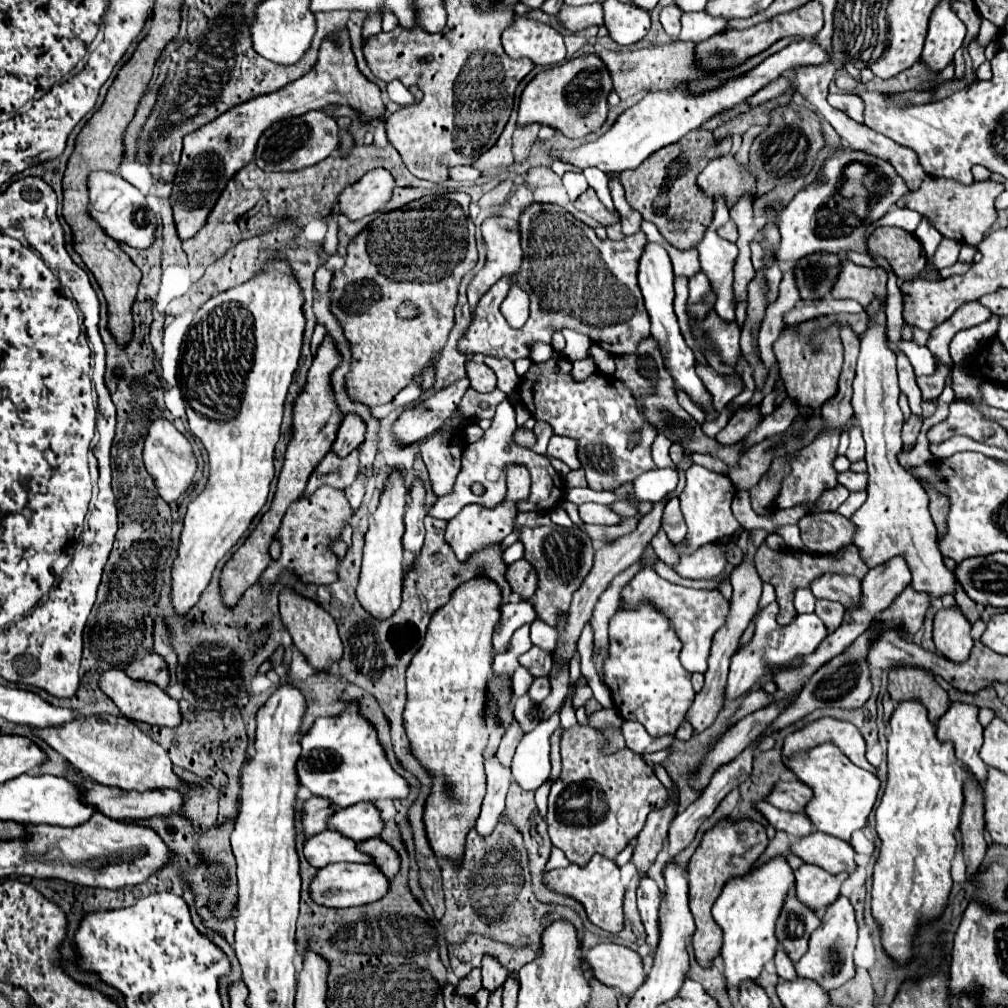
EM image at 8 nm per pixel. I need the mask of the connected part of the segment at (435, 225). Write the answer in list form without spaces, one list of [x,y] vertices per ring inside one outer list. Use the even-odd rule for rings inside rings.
[[[445,193],[411,201],[401,209],[379,215],[349,243],[345,257],[347,263],[333,275],[331,281],[331,309],[343,325],[345,337],[351,341],[353,351],[353,367],[347,375],[349,397],[363,401],[369,407],[385,405],[403,387],[413,383],[417,373],[421,373],[423,393],[433,387],[435,364],[455,325],[459,283],[477,263],[475,225],[469,217],[469,201],[471,197],[467,193]],[[403,303],[417,307],[419,315],[413,319],[401,319],[397,311]]]

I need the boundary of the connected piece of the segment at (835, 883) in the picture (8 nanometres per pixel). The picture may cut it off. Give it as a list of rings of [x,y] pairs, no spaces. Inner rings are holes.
[[[801,865],[795,871],[797,899],[801,899],[801,903],[805,903],[805,907],[813,911],[829,907],[837,899],[841,883],[848,876],[848,873],[831,875],[817,865]]]

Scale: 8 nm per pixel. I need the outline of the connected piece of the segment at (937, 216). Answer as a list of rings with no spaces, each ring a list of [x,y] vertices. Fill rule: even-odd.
[[[925,177],[921,187],[897,201],[897,207],[913,209],[921,215],[927,215],[931,223],[943,233],[943,237],[955,239],[959,243],[971,243],[979,245],[985,233],[991,229],[991,225],[997,221],[997,209],[995,199],[1005,191],[1003,183],[995,181],[975,181],[973,185],[961,185],[945,177]]]

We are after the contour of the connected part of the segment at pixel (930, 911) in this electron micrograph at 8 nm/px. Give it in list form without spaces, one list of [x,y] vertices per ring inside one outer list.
[[[915,699],[897,703],[887,727],[889,727],[887,735],[889,779],[881,803],[875,811],[877,833],[881,837],[881,853],[873,873],[871,909],[873,917],[879,921],[883,929],[881,941],[885,951],[893,959],[903,963],[911,957],[911,939],[919,921],[929,921],[937,917],[947,905],[947,897],[953,885],[949,869],[957,847],[953,833],[959,825],[959,815],[963,807],[963,767],[961,763],[957,763],[957,757],[953,755],[953,743],[941,743],[941,739],[937,739],[935,723],[929,723],[925,707],[921,707],[921,703],[915,703]]]

